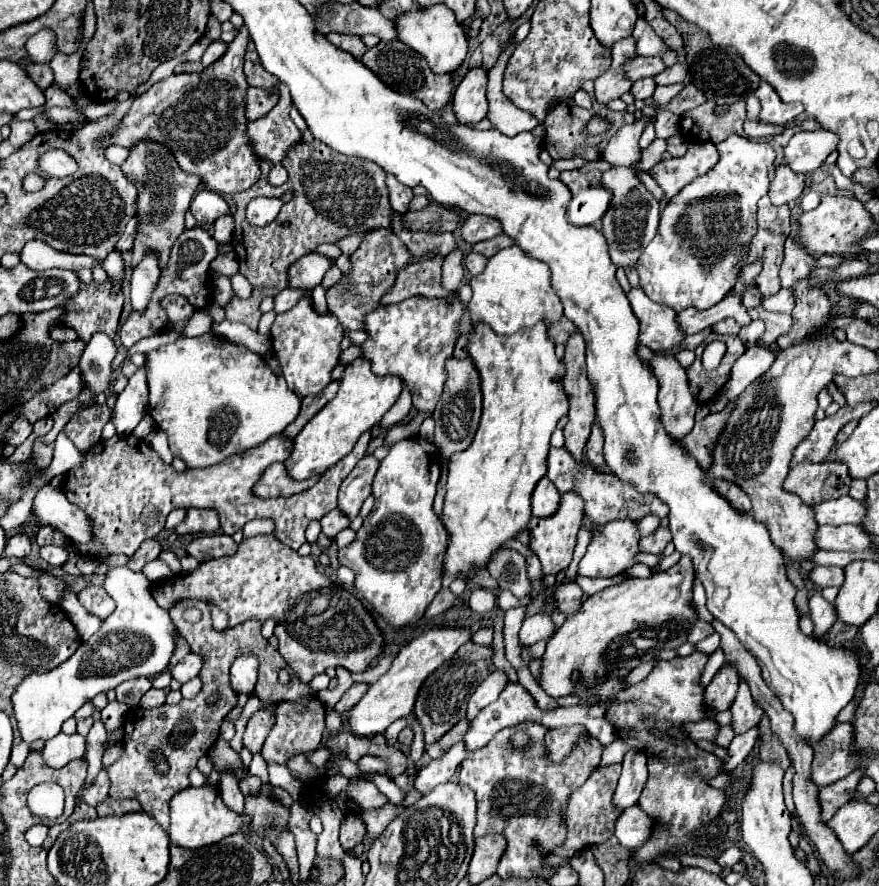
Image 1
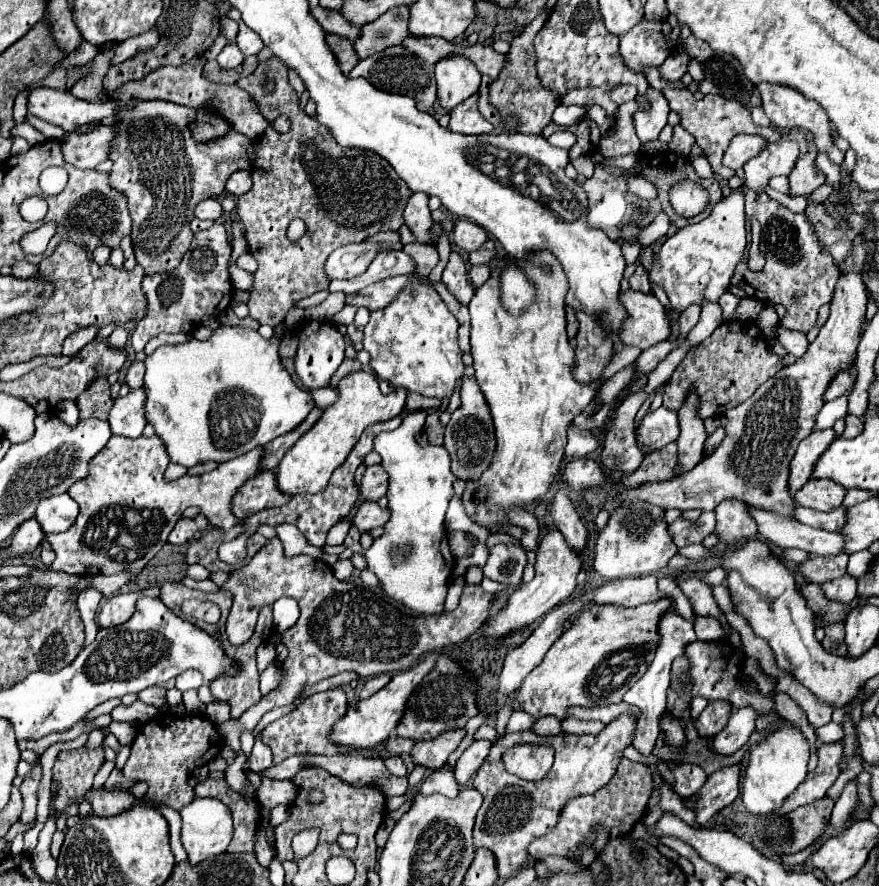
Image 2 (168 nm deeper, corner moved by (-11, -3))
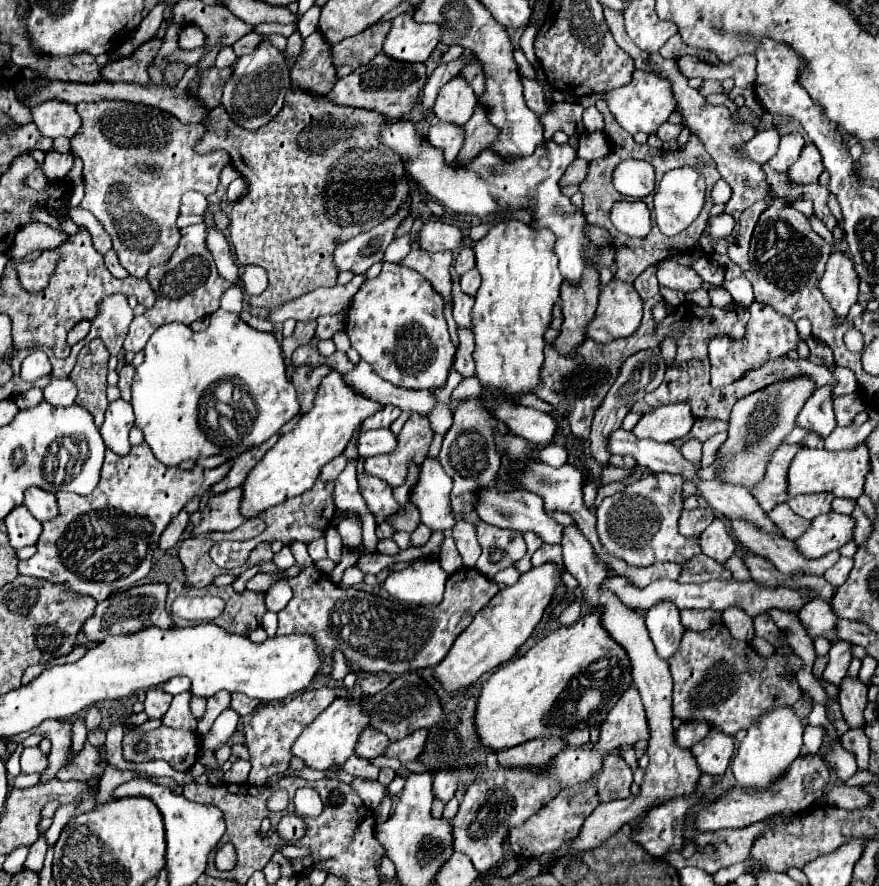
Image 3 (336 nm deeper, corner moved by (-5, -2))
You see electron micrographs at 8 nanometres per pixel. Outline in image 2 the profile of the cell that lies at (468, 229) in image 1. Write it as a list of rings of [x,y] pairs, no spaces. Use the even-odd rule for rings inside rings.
[[[461,219],[461,221],[457,221],[455,227],[453,227],[451,241],[453,241],[459,249],[463,249],[463,251],[469,253],[469,251],[479,249],[479,247],[487,241],[487,231],[485,231],[483,227],[479,227],[479,225],[471,223],[471,221]]]

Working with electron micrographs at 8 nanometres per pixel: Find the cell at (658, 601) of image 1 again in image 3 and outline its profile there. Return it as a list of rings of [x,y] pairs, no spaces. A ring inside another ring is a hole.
[[[595,610],[581,616],[573,626],[559,626],[521,658],[509,660],[505,666],[499,666],[491,674],[491,678],[483,682],[475,708],[477,738],[481,746],[493,752],[501,752],[533,738],[567,736],[573,730],[591,728],[605,720],[607,712],[621,698],[625,688],[633,684],[631,680],[631,664],[625,650],[603,630],[599,610]]]

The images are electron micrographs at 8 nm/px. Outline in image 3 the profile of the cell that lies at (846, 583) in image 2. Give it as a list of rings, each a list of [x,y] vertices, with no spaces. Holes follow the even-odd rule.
[[[841,556],[841,558],[837,560],[837,564],[831,566],[823,576],[829,580],[829,584],[831,584],[833,588],[839,588],[839,586],[847,580],[851,568],[853,568],[853,558],[843,558],[843,556]]]

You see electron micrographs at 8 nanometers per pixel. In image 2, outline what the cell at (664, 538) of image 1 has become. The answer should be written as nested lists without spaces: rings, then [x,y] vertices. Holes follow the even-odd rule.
[[[703,513],[703,525],[693,525],[691,521],[677,519],[669,525],[669,535],[677,547],[685,547],[691,543],[701,543],[709,533],[715,531],[715,513]]]

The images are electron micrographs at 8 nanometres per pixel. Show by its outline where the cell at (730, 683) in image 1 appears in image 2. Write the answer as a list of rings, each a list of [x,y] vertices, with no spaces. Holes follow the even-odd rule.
[[[713,701],[713,703],[709,703],[703,709],[703,713],[695,719],[695,727],[697,727],[699,735],[701,737],[717,735],[727,725],[731,713],[733,713],[733,707],[727,701]]]

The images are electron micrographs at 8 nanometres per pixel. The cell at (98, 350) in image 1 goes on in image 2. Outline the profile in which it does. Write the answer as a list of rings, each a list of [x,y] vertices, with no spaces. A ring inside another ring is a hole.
[[[131,323],[127,329],[115,329],[109,337],[107,337],[107,345],[113,349],[123,349],[127,345],[129,339],[129,331],[135,327],[135,323]]]

